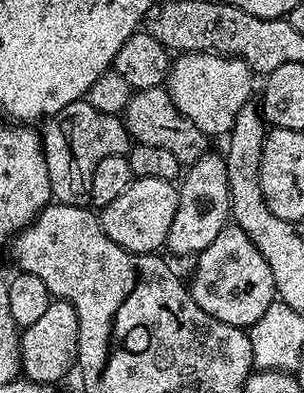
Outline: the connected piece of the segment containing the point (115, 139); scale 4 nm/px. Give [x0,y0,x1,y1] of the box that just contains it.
[42,99,130,206]

